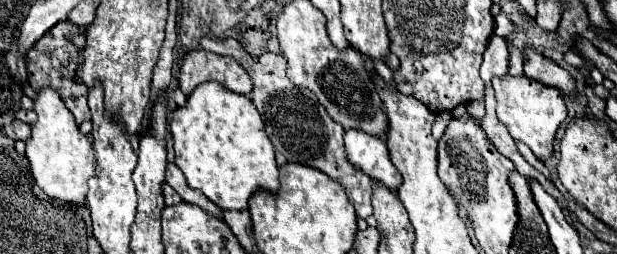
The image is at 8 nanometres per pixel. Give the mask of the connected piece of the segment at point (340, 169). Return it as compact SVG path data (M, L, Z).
M202 37L200 39L200 49L212 51L216 55L230 55L238 63L244 65L244 69L250 73L254 81L254 91L252 91L252 103L256 105L258 113L262 115L264 121L264 131L270 137L272 145L276 151L280 151L288 161L292 163L302 163L320 169L326 173L330 179L338 181L344 185L350 203L356 209L356 215L366 219L372 215L372 179L360 171L354 169L350 161L346 161L346 151L344 151L344 127L326 113L326 109L316 101L316 95L310 89L298 89L286 75L286 59L276 53L264 53L256 61L248 61L248 53L244 47L232 39L210 39Z

